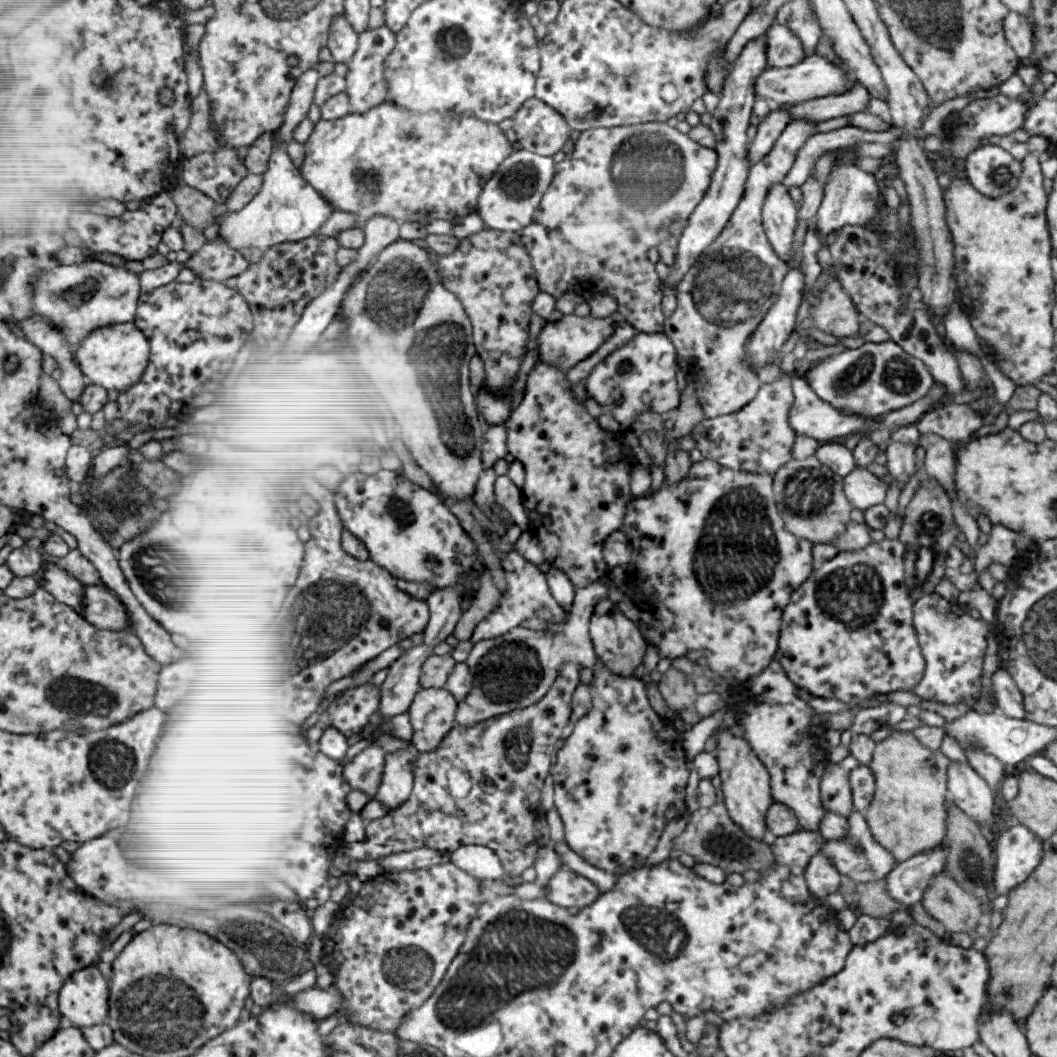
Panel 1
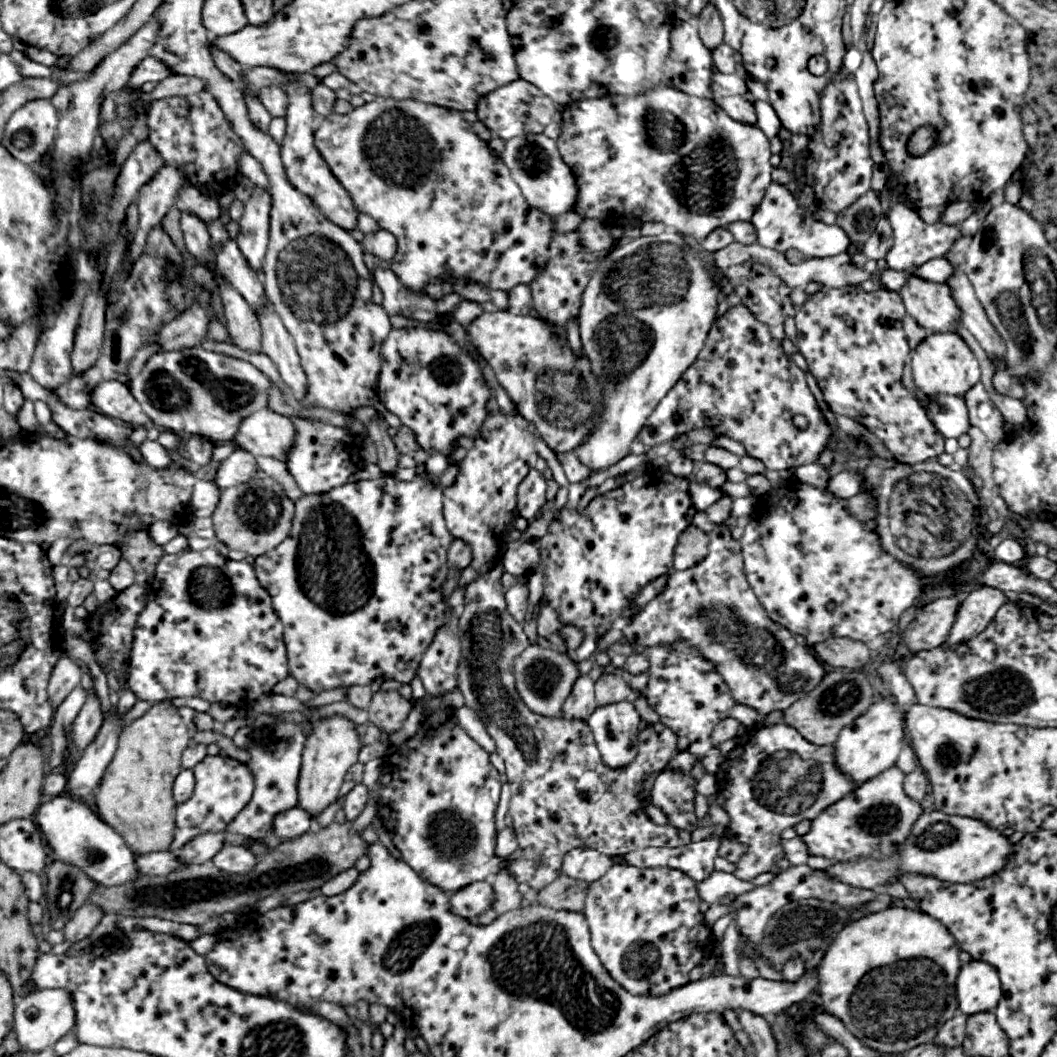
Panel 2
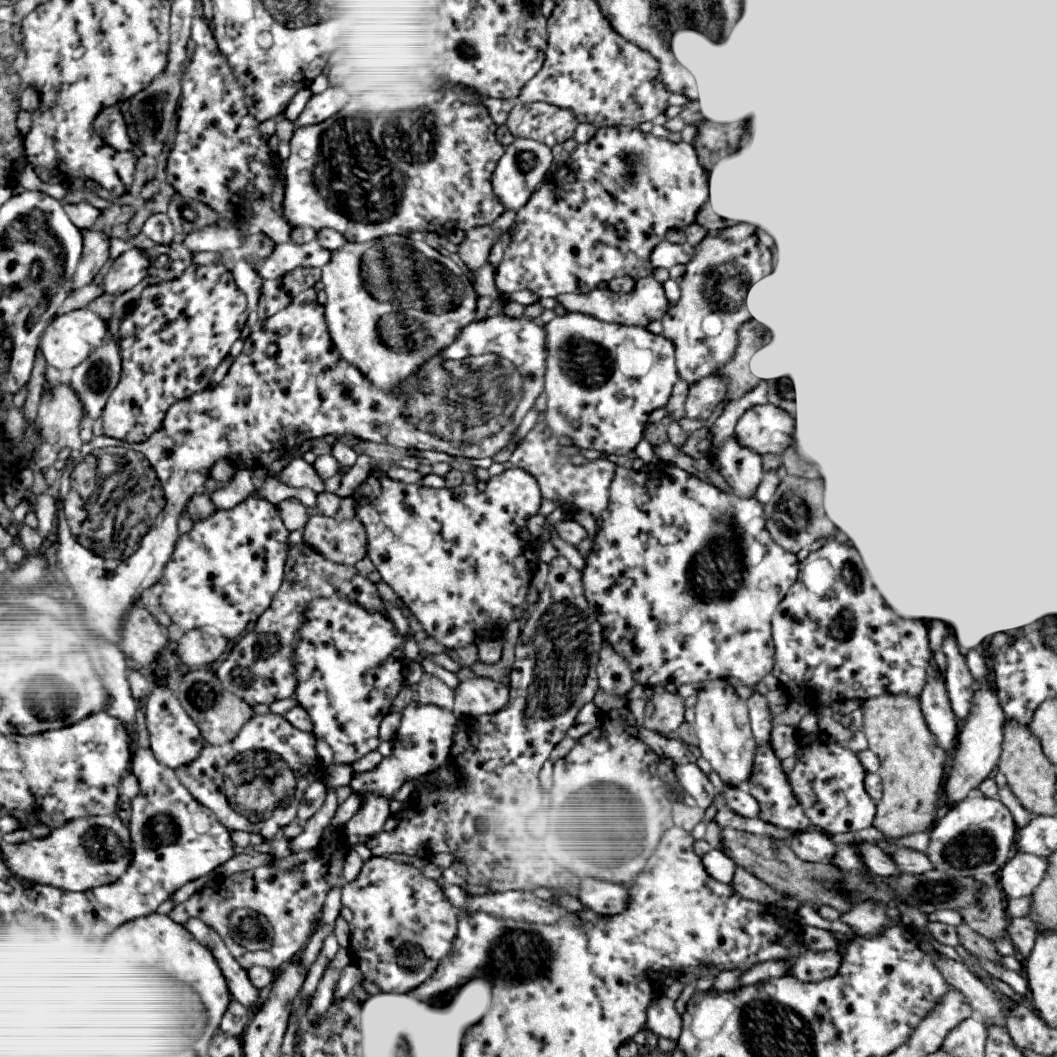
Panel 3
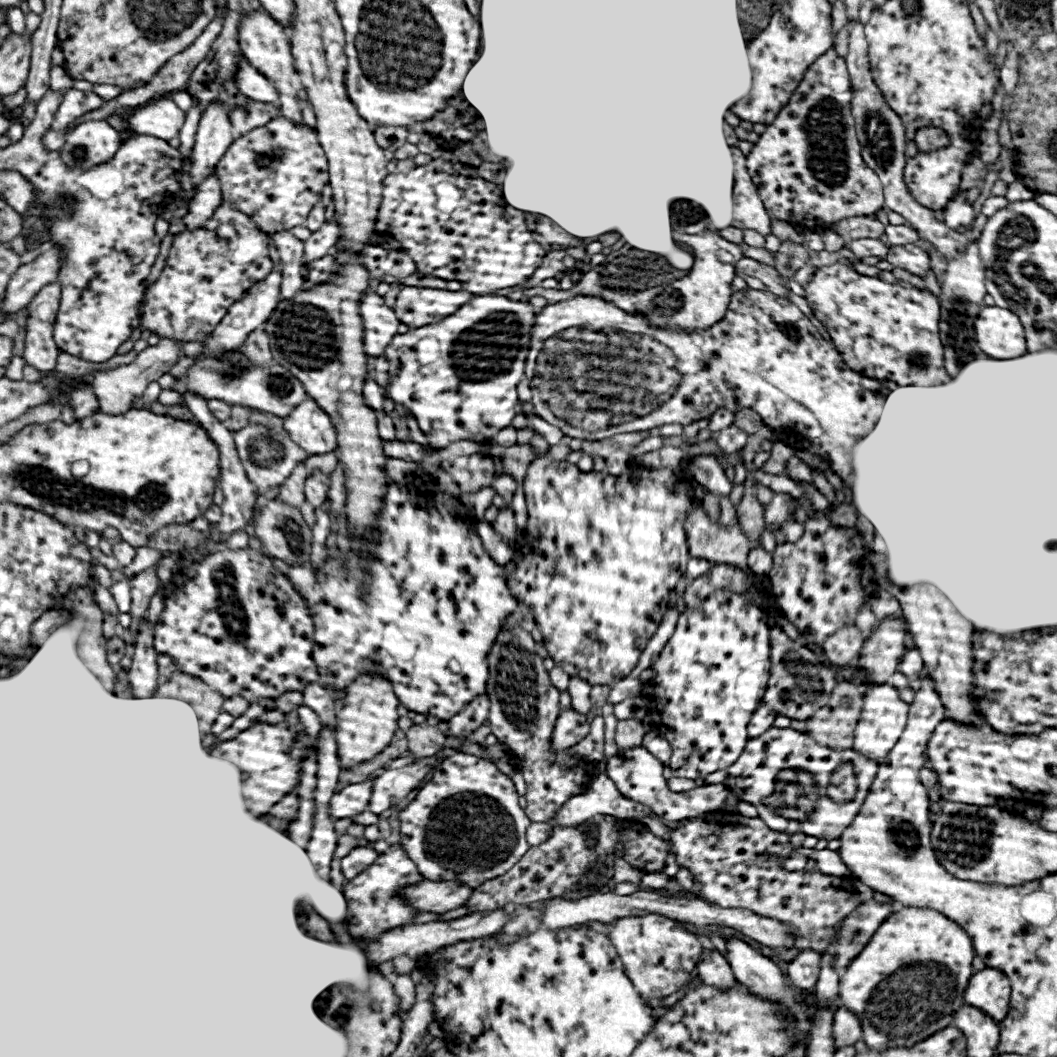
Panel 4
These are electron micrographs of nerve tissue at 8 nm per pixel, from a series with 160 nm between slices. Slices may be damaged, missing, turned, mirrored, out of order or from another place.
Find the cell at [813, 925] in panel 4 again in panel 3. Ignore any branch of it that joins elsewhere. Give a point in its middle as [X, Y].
[292, 900]

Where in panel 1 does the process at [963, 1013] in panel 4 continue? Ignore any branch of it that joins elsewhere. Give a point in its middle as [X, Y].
[68, 1047]

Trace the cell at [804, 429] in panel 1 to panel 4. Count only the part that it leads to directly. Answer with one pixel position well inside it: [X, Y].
[309, 426]

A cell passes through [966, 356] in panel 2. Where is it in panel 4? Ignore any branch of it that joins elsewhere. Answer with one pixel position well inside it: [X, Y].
[999, 334]

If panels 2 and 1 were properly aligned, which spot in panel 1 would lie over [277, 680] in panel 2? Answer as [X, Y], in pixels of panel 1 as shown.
[782, 678]

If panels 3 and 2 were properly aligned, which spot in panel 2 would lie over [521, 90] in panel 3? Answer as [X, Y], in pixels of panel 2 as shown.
[540, 76]

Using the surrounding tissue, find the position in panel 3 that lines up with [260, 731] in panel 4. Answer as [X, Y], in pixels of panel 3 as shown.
[822, 725]

